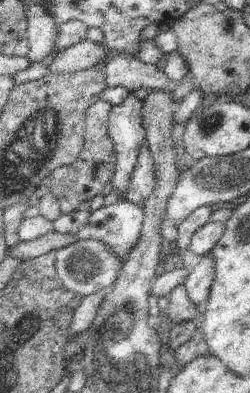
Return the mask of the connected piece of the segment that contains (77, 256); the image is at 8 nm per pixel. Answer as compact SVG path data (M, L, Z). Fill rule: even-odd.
M92 238L82 239L60 249L54 255L54 259L57 276L65 288L71 292L81 294L83 297L110 287L118 276L124 260L126 260L113 255L106 245Z

